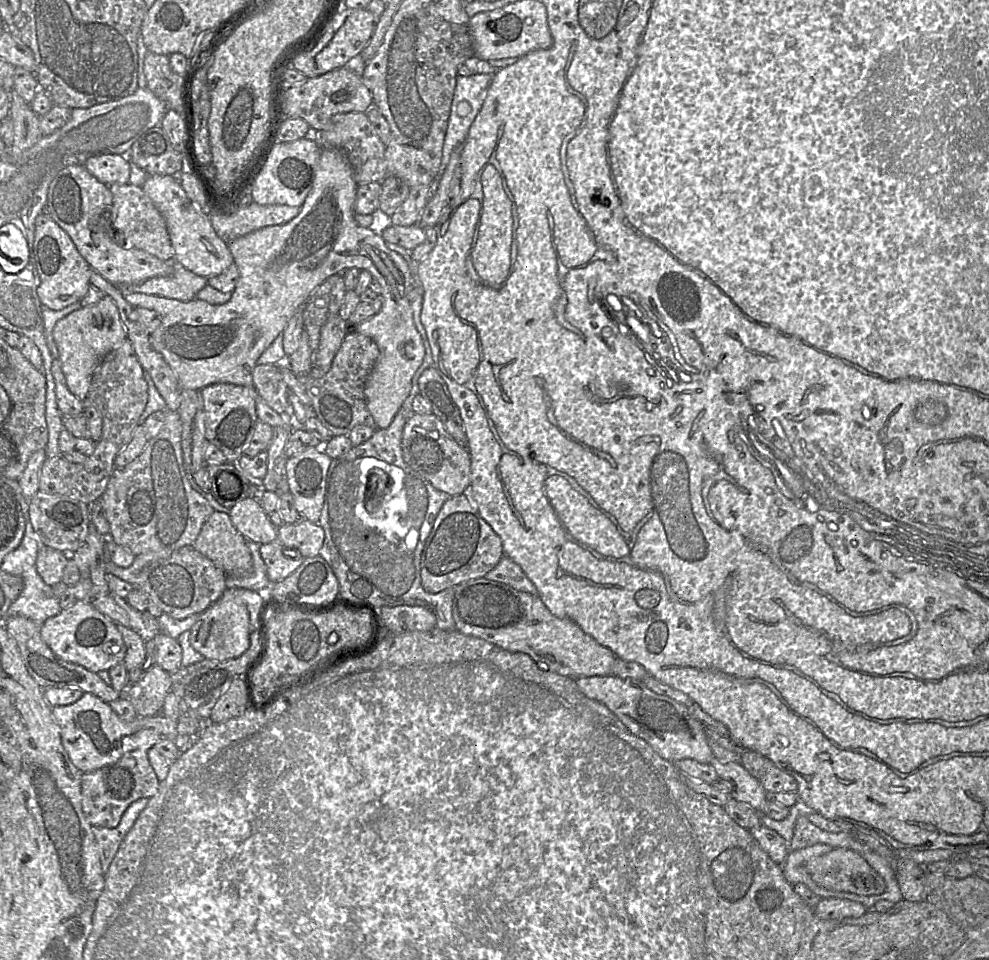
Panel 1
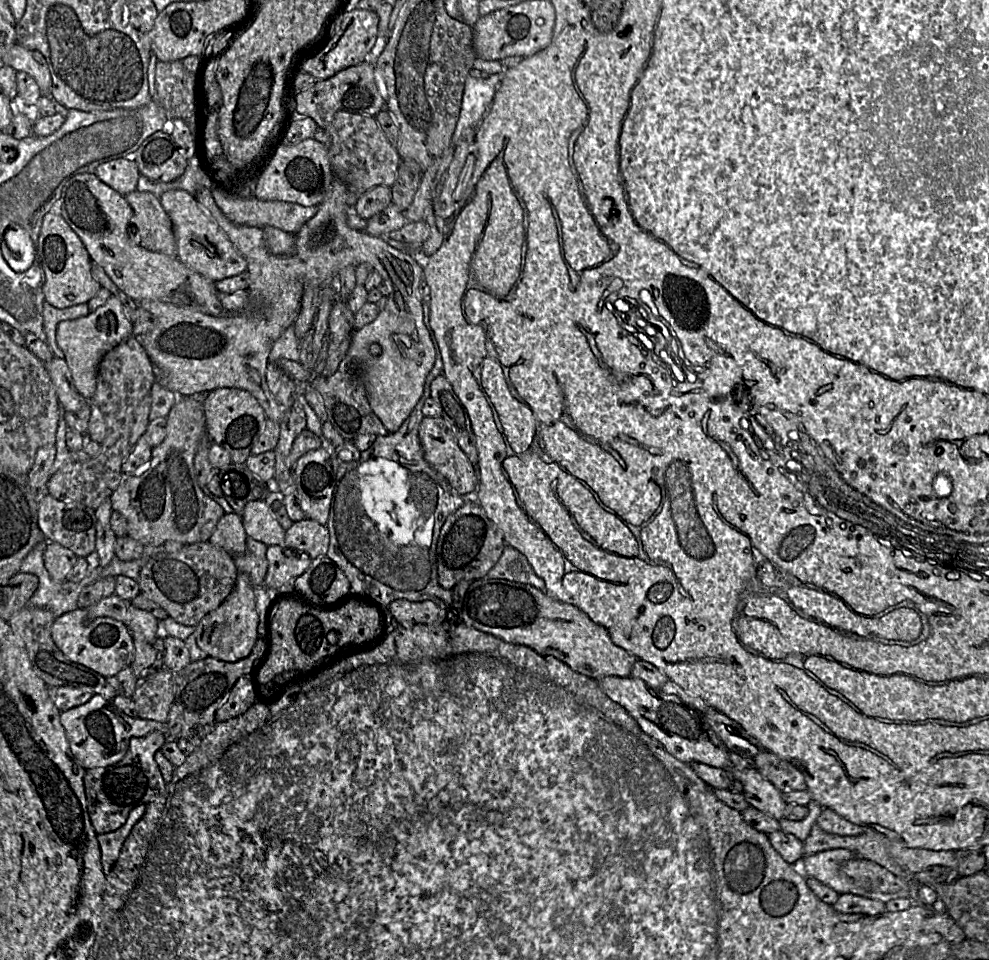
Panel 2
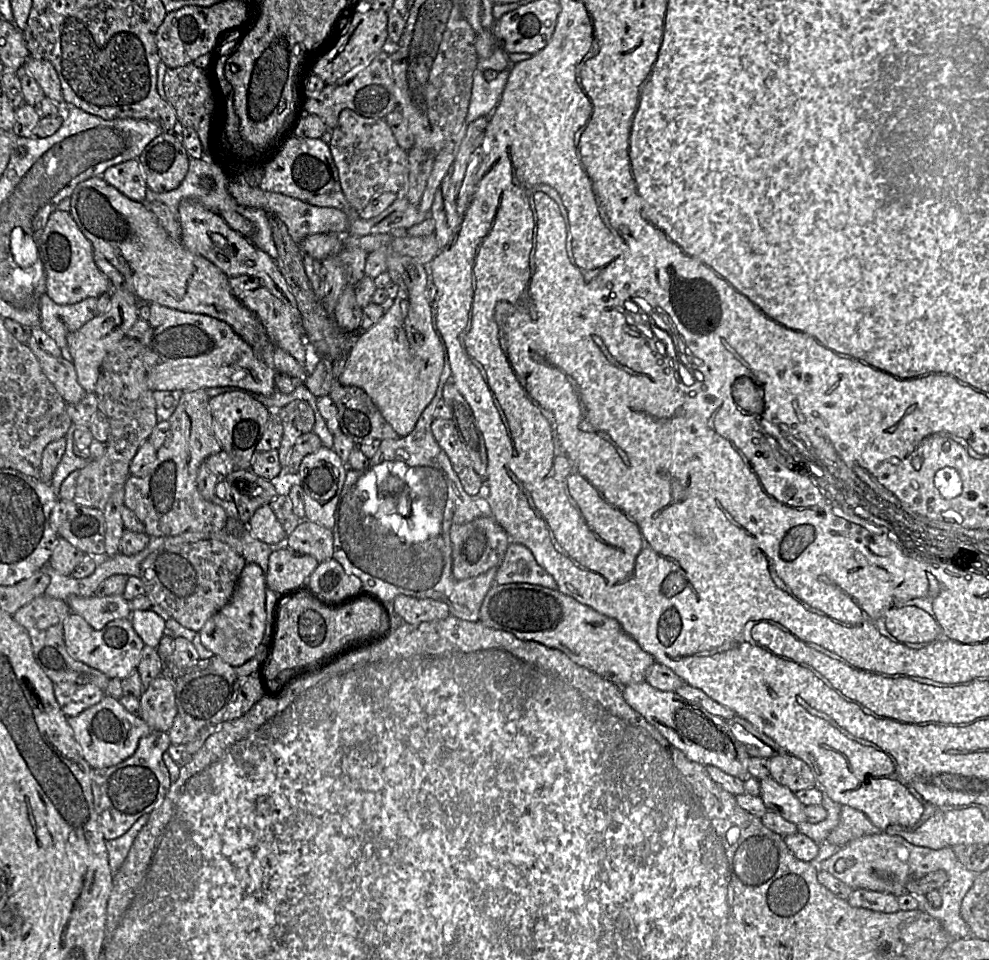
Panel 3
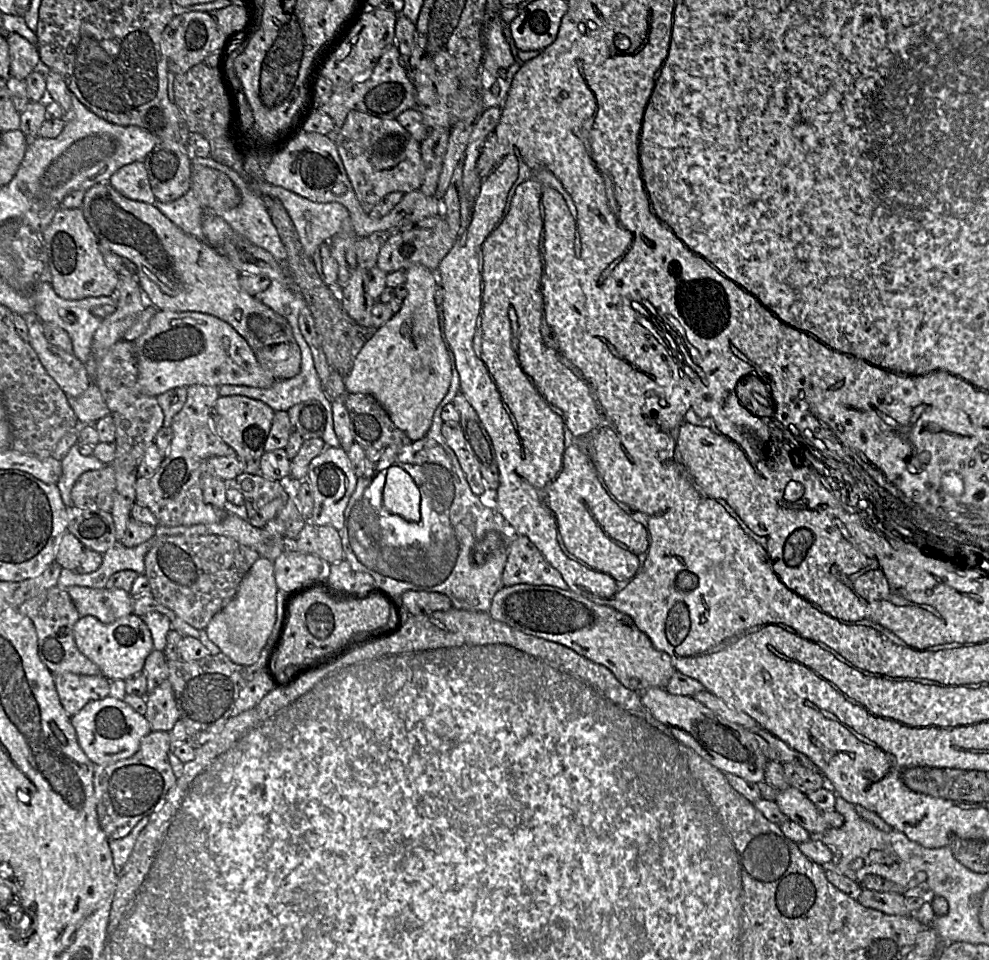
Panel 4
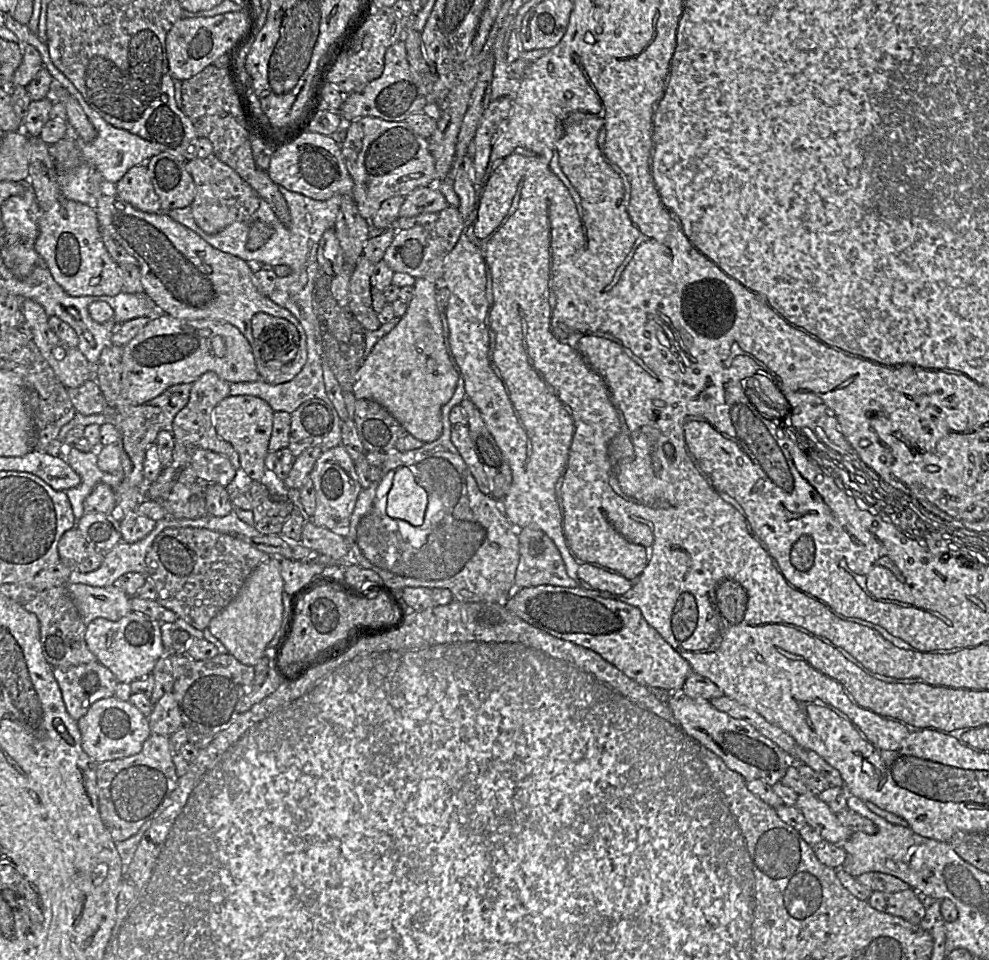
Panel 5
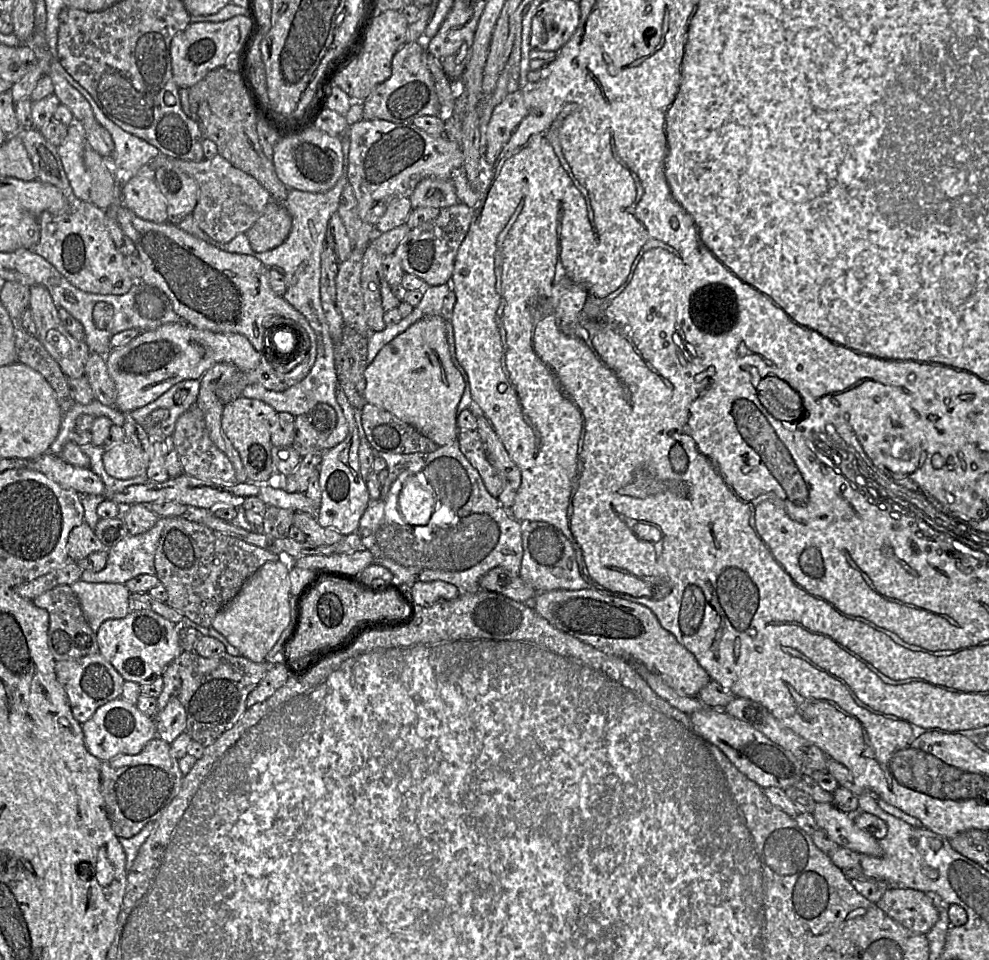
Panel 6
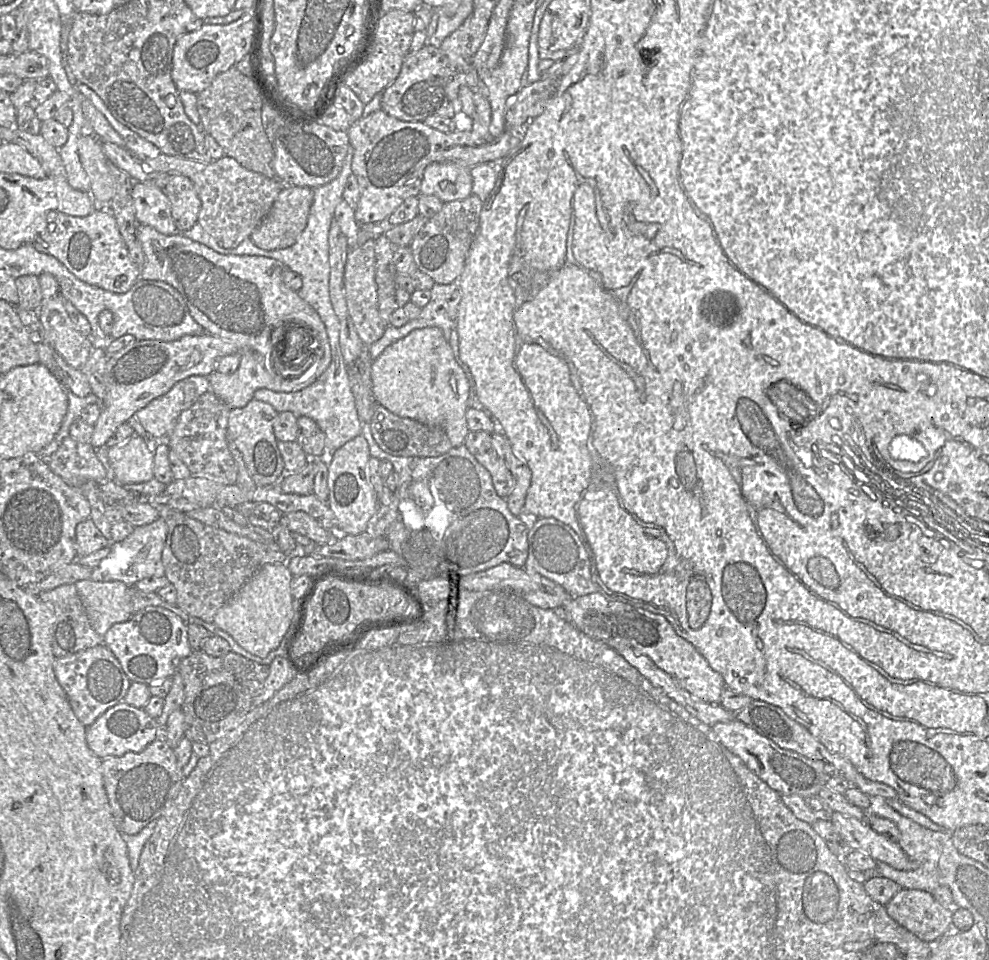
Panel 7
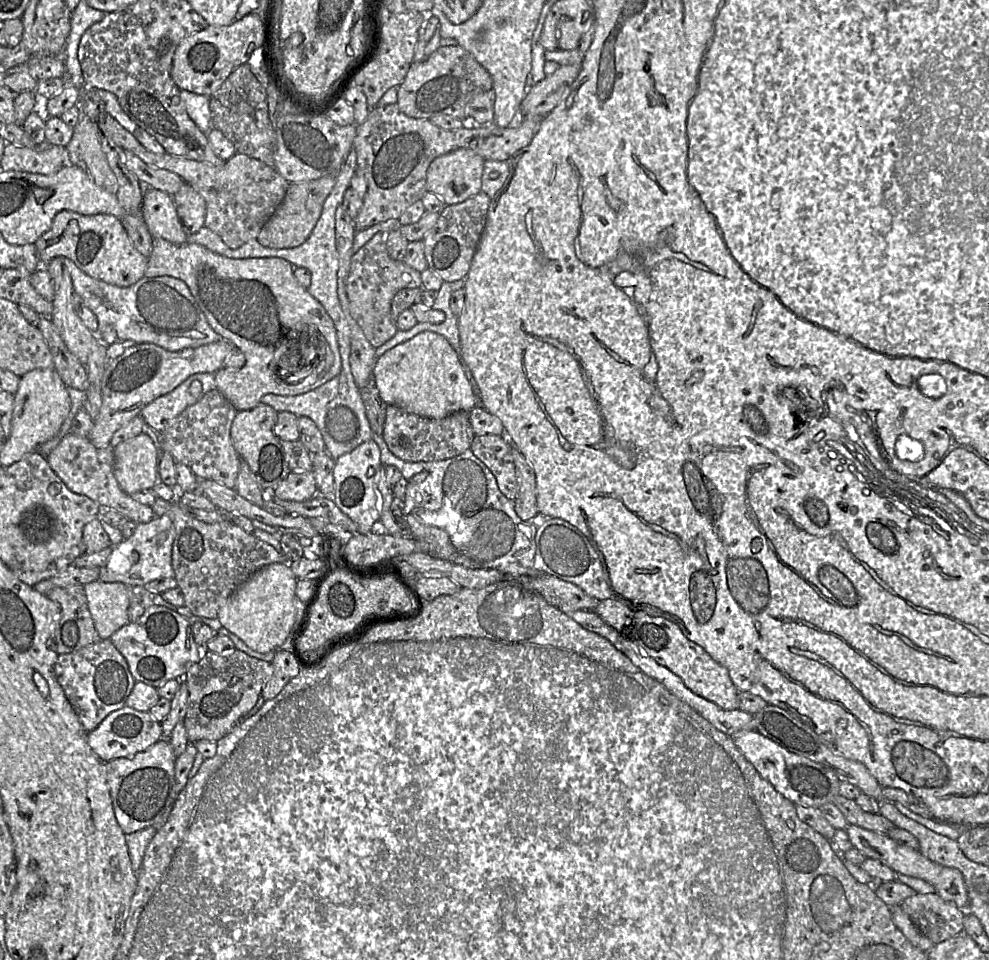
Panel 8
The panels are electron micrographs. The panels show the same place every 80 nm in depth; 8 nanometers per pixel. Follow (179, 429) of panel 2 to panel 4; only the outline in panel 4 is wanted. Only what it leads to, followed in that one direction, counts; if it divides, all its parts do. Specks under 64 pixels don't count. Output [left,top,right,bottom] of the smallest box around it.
[135,384,236,526]

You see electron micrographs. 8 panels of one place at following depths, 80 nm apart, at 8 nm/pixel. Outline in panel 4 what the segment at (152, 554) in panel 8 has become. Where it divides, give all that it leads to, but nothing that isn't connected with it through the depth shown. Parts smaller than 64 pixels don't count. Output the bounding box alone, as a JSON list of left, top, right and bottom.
[56,535,156,589]

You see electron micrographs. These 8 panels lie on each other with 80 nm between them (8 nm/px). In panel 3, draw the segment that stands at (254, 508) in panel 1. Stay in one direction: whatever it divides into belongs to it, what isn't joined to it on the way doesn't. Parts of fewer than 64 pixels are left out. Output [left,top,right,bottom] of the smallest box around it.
[245,505,287,545]

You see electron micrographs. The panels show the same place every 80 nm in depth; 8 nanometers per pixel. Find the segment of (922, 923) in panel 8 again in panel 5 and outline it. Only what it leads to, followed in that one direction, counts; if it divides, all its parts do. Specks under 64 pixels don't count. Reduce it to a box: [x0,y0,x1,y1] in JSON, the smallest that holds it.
[867,889,926,925]

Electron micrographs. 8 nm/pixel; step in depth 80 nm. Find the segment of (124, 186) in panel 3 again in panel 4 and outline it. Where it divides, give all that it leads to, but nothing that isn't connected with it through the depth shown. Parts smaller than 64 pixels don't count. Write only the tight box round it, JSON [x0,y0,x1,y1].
[109,161,157,205]

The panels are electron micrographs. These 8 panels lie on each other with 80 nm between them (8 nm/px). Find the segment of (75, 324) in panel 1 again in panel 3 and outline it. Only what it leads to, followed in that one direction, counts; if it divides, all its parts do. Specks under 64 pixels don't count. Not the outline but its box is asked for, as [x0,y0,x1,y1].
[67,288,139,393]

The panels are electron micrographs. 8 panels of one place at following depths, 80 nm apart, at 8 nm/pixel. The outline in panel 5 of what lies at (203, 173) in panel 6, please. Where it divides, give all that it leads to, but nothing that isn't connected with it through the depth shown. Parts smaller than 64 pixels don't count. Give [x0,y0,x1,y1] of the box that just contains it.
[186,155,261,234]

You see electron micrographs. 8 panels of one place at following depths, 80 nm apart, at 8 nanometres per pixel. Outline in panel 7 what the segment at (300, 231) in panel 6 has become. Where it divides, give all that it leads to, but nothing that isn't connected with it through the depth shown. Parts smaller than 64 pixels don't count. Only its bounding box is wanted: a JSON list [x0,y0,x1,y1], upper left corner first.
[181,148,354,376]

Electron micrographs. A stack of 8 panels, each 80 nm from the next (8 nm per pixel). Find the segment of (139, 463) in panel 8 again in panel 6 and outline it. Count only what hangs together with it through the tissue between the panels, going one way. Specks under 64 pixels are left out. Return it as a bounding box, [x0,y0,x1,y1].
[102,440,148,479]

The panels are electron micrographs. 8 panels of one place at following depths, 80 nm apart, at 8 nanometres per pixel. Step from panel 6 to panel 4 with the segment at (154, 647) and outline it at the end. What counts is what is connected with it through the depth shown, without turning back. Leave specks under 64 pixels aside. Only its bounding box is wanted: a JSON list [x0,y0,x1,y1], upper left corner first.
[74,614,154,680]

